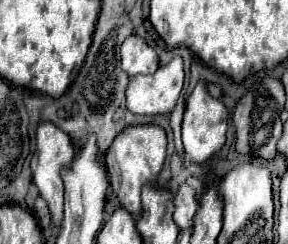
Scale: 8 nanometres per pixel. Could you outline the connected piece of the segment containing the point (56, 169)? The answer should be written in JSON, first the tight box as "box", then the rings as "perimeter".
{"box":[32,123,76,227],"perimeter":[[[42,123],[36,131],[36,151],[32,157],[32,179],[40,191],[40,195],[46,199],[50,213],[52,213],[52,223],[58,227],[60,219],[62,219],[62,211],[64,211],[64,185],[62,185],[62,177],[60,171],[64,167],[70,167],[72,159],[76,155],[76,149],[72,145],[72,139],[68,137],[68,133],[64,133],[62,129],[58,129],[52,123]]]}

